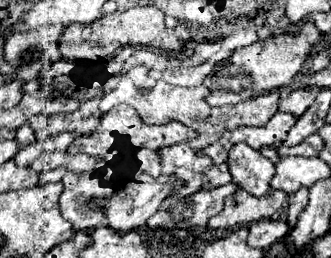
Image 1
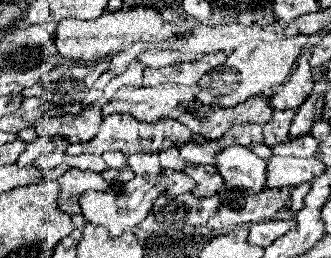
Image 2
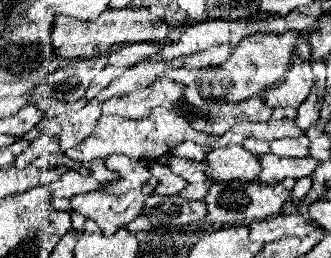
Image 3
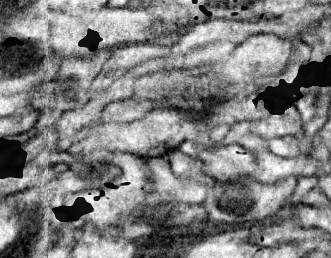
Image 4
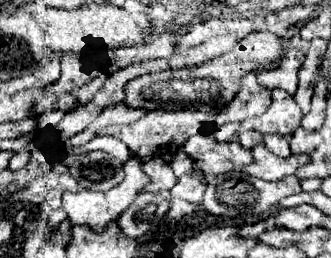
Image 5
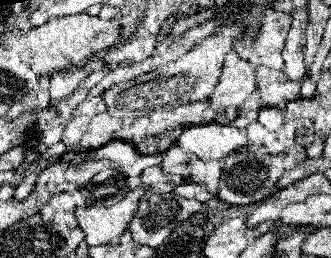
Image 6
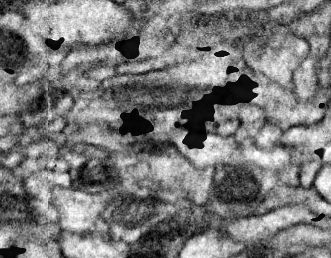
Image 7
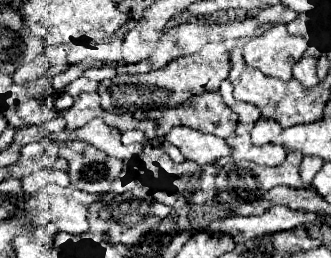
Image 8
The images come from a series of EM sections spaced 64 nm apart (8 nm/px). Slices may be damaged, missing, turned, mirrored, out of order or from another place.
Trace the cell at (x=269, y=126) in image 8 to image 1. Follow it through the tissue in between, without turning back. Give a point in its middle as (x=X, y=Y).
(x=311, y=147)

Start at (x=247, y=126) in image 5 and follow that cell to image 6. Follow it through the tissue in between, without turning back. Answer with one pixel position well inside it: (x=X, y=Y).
(x=277, y=89)

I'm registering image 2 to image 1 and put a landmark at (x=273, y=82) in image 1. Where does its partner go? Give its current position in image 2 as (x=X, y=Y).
(x=270, y=82)

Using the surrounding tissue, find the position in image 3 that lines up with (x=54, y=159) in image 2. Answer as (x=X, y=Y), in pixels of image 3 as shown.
(x=54, y=161)

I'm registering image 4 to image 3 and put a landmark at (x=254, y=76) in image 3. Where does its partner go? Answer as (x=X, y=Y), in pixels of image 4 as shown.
(x=254, y=75)

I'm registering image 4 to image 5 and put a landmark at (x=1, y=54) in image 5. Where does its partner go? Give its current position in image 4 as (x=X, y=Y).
(x=2, y=54)

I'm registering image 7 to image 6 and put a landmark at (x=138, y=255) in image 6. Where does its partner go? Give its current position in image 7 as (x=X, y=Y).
(x=113, y=247)

